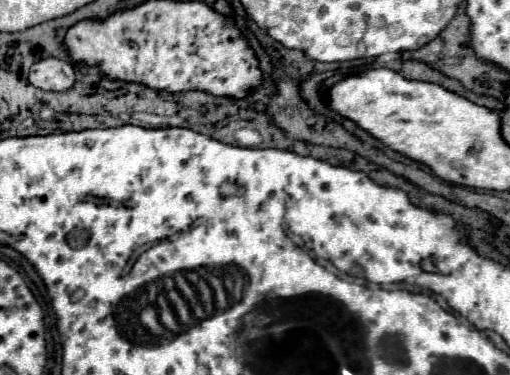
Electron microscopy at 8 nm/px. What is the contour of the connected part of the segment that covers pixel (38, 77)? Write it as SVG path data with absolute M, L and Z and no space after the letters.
M45 58L31 66L29 82L41 90L63 92L74 85L76 78L73 75L75 66L57 58Z

